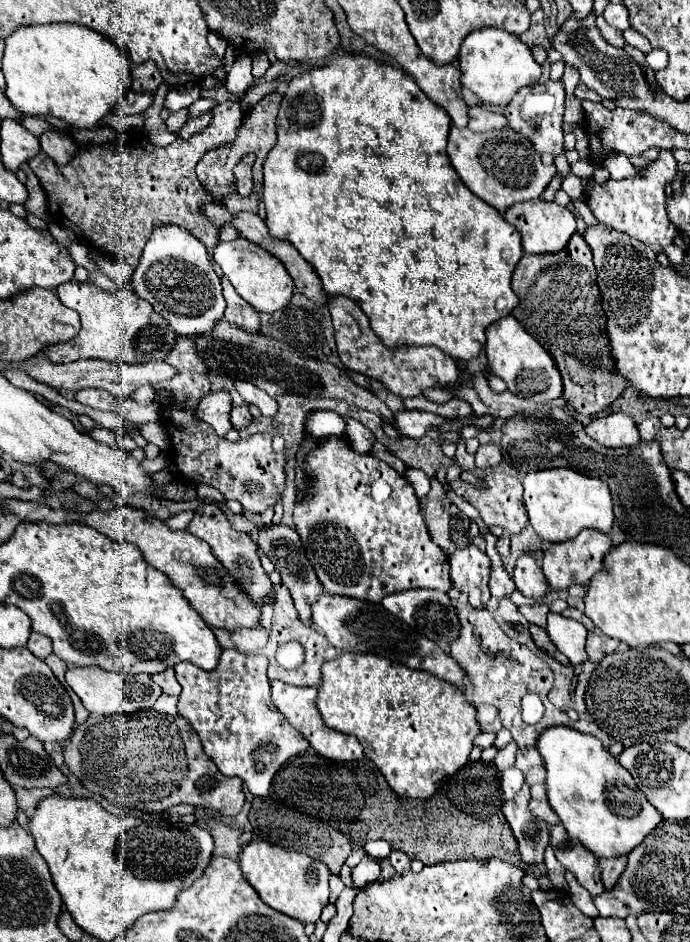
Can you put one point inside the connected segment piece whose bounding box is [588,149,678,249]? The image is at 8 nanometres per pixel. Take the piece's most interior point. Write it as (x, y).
(634, 206)

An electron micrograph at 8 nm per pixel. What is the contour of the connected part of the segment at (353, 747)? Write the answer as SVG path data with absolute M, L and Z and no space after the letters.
M272 681L272 703L286 717L286 721L292 723L292 727L298 729L308 739L310 747L318 755L322 755L326 759L334 759L334 761L360 761L364 757L364 751L362 751L362 745L358 743L358 739L352 735L338 733L324 725L324 721L316 709L316 693L318 691L314 687L296 687L296 685L288 685L282 681Z

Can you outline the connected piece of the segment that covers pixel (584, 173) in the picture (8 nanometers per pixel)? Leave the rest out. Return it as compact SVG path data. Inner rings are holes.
M578 161L570 167L570 171L576 175L576 177L590 177L594 173L594 163L592 161Z

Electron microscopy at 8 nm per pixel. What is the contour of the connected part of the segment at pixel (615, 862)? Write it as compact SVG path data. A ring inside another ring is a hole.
M598 857L598 865L602 869L602 881L606 889L612 889L612 885L616 885L620 873L626 867L626 857Z

